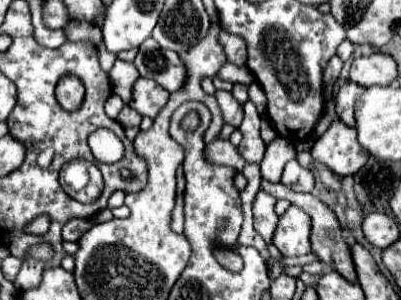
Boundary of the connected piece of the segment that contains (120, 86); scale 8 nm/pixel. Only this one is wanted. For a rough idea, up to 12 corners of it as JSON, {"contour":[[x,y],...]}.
{"contour":[[116,60],[108,72],[114,94],[126,104],[138,80],[134,64]]}

